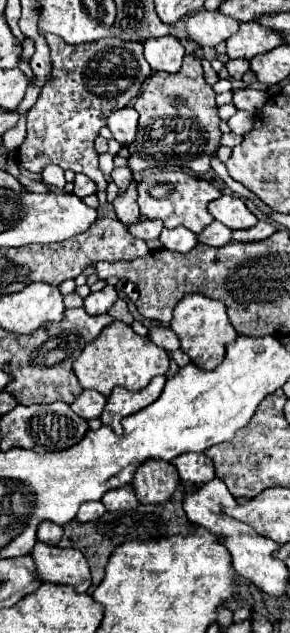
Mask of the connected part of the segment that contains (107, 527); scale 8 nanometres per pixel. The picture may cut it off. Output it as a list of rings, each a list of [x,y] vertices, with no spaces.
[[[181,482],[179,488],[175,490],[175,498],[169,506],[139,506],[139,508],[127,510],[127,512],[105,512],[101,518],[97,518],[93,522],[85,522],[85,524],[79,524],[79,522],[71,520],[69,524],[63,526],[65,534],[63,534],[63,538],[57,546],[61,546],[61,548],[79,548],[85,554],[87,562],[89,562],[93,584],[97,586],[103,580],[109,556],[113,554],[113,550],[117,546],[121,546],[125,542],[131,542],[131,540],[147,542],[147,540],[157,540],[157,538],[163,538],[163,536],[191,534],[197,528],[197,524],[189,522],[189,518],[185,516],[183,498],[193,490],[197,490],[195,484],[183,484]]]

